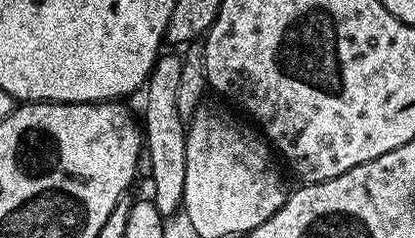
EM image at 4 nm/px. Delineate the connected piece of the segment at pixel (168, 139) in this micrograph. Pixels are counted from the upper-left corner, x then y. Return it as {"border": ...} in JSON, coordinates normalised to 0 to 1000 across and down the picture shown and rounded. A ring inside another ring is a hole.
{"border":[[[402,214],[390,231],[376,239],[373,277],[364,290],[364,311],[354,319],[354,349],[349,361],[349,395],[354,391],[354,412],[345,424],[345,492],[340,475],[340,538],[345,550],[345,584],[349,597],[349,693],[364,706],[364,811],[361,824],[369,832],[378,887],[395,920],[412,920],[412,908],[422,891],[434,891],[441,878],[441,824],[446,819],[446,685],[451,681],[451,525],[446,521],[446,496],[431,479],[427,466],[427,378],[436,353],[436,282],[441,277],[439,235],[422,214]]]}

